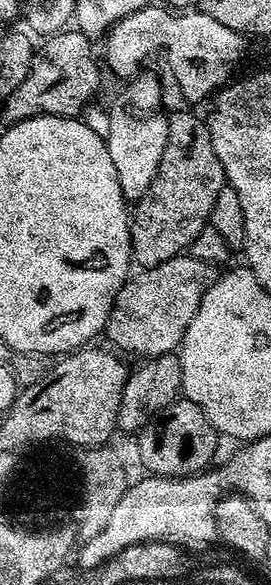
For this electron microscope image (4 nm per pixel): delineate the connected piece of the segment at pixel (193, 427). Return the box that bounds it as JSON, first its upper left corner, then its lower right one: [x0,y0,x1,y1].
[138,397,217,478]

